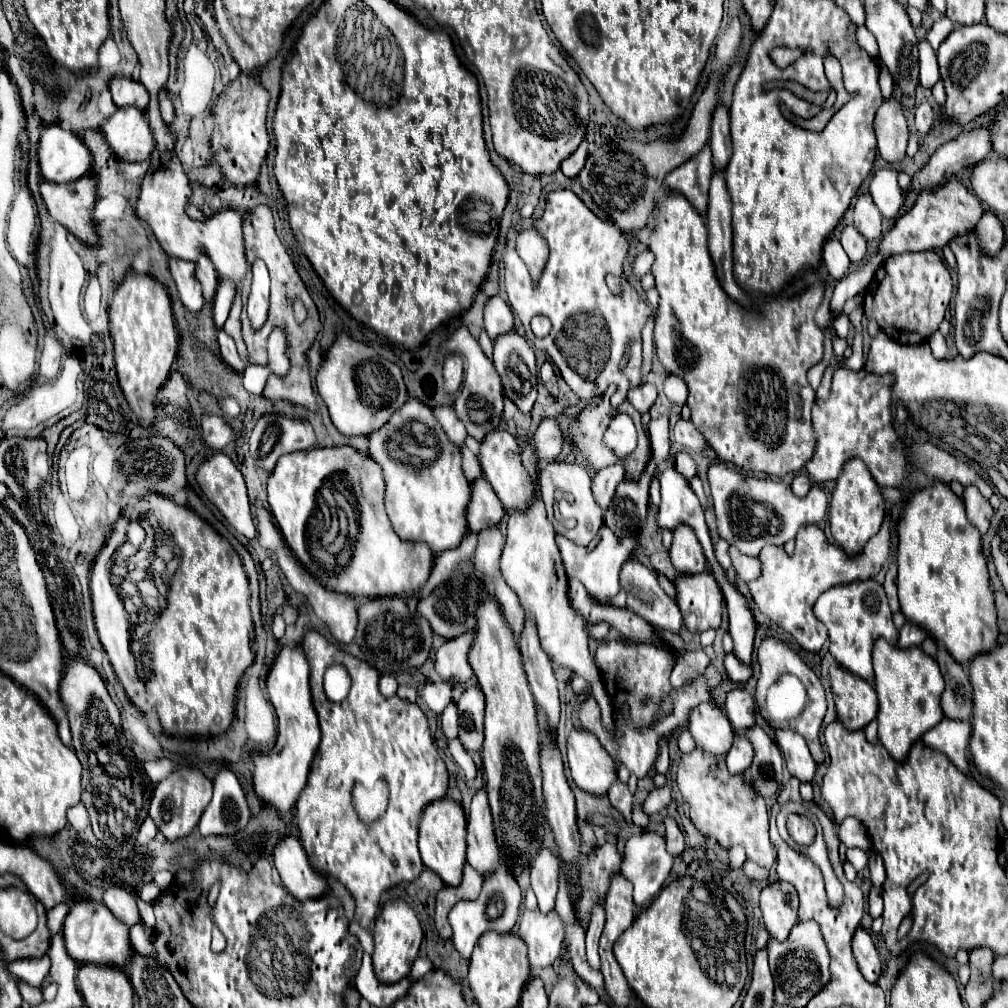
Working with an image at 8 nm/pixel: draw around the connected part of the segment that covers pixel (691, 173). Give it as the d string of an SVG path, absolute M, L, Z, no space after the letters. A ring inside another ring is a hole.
M711 142L705 144L705 148L693 156L693 160L687 160L679 168L667 174L665 188L669 190L681 190L681 194L687 196L687 200L701 212L707 208L707 190L709 180L713 172L711 162Z

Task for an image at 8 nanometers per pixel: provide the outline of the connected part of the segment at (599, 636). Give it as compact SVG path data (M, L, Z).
M589 624L587 632L595 642L603 642L609 636L609 626L607 624Z

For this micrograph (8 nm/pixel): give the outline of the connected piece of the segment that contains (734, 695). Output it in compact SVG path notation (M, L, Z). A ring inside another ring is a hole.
M735 688L727 694L725 714L733 726L733 730L747 730L755 724L755 700L749 692Z

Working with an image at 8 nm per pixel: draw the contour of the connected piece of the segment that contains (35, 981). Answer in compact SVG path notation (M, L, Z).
M48 955L41 958L16 960L11 966L7 966L15 978L21 978L33 988L43 988L43 980L47 978L50 967L51 961Z

